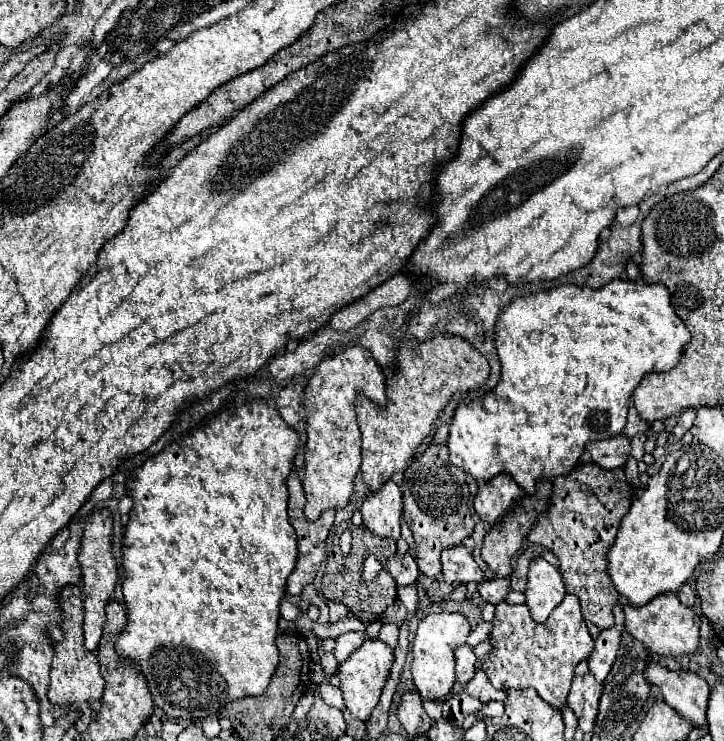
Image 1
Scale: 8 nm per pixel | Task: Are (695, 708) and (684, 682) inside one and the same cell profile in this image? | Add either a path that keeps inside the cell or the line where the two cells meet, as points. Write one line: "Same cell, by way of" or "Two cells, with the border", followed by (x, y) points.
Same cell, by way of (693, 708)

